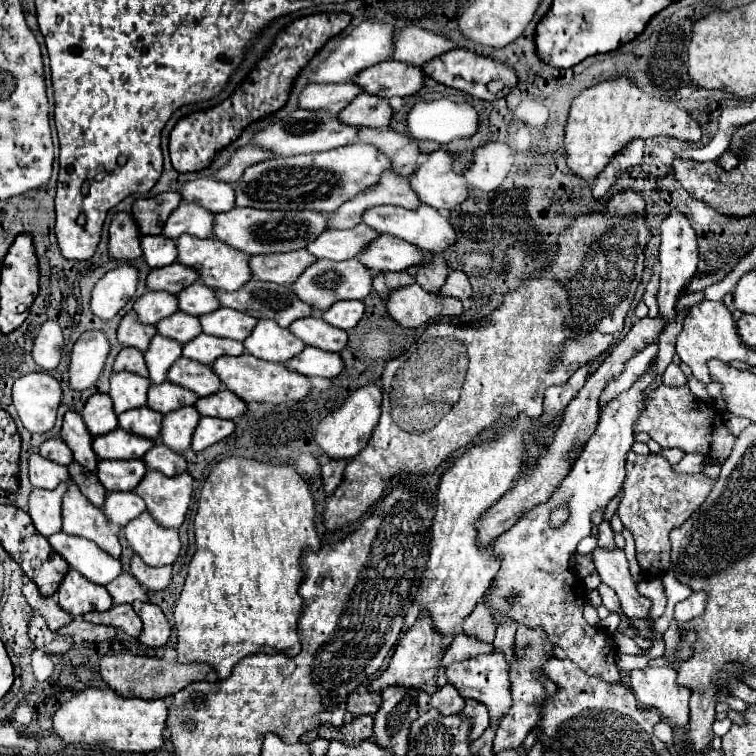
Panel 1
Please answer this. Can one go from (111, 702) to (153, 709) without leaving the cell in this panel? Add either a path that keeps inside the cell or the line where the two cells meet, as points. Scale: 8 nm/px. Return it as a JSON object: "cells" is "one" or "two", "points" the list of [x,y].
{"cells":"one","points":[[124,717],[150,714]]}

